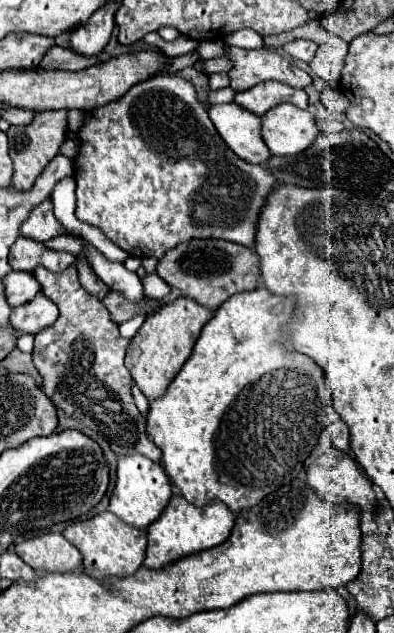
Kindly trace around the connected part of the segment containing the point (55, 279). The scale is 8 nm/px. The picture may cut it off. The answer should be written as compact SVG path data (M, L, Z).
M74 264L68 266L62 274L52 274L46 268L38 266L34 270L34 276L40 282L42 292L60 308L58 320L52 326L48 326L46 330L42 330L42 334L36 334L36 346L34 346L34 364L42 376L42 390L46 392L46 396L52 398L56 408L60 408L68 416L80 420L90 432L106 438L116 454L122 454L122 456L142 454L142 456L150 458L152 462L158 462L160 450L148 438L146 418L142 418L142 414L134 406L134 398L130 394L132 378L124 366L124 354L126 354L128 340L120 336L118 324L110 318L110 312L106 310L106 306L102 306L102 302L96 296L88 294L82 288L82 284L78 280L78 270Z

